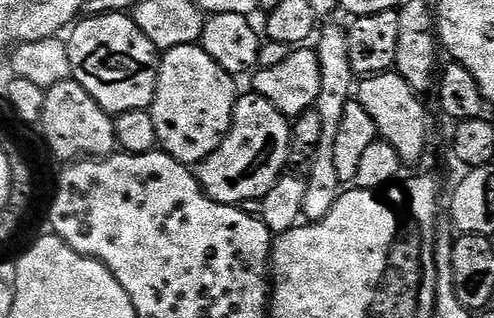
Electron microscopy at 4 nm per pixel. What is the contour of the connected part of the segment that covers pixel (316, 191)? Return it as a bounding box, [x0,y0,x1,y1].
[302,25,358,222]

